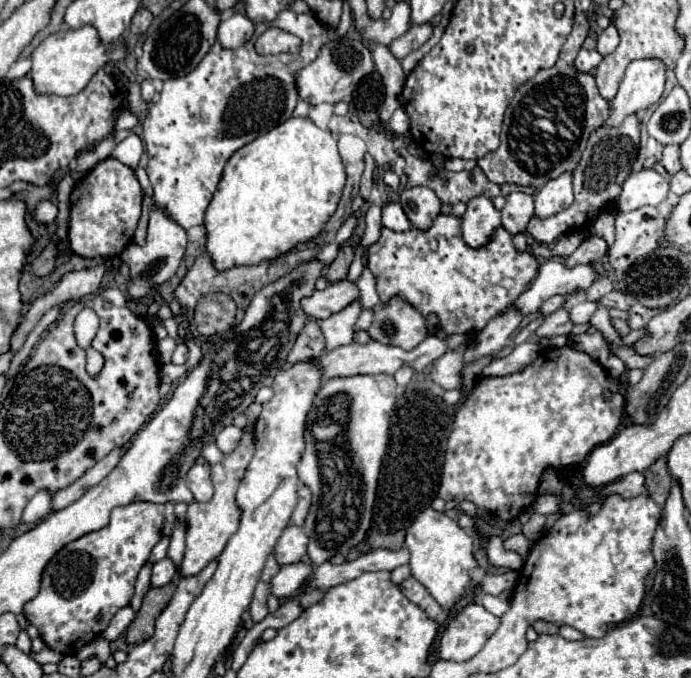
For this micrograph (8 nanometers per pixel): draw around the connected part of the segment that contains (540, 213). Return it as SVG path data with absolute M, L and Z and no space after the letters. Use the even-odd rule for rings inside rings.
M563 173L561 177L549 181L541 187L535 195L535 217L551 217L561 213L573 203L573 189L571 189L571 173Z

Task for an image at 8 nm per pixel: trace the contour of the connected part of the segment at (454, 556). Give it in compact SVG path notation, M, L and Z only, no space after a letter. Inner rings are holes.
M431 507L421 511L413 525L407 529L405 545L411 551L411 573L421 581L435 601L445 609L453 609L461 601L465 589L471 585L471 571L477 567L473 557L473 537L463 531L445 513L437 513Z

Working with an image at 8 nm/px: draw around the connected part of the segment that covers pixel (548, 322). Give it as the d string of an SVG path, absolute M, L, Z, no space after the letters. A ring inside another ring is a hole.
M565 307L557 309L555 313L547 315L541 327L535 331L535 337L555 337L555 335L569 335L573 329L573 321L569 321L569 311Z

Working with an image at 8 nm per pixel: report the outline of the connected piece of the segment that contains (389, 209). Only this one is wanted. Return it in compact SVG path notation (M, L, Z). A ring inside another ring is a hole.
M389 203L383 207L383 227L393 229L393 231L411 229L411 221L407 219L399 203Z

